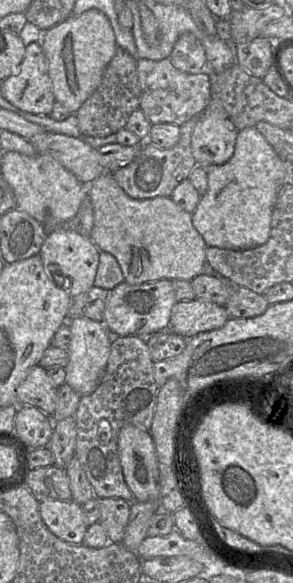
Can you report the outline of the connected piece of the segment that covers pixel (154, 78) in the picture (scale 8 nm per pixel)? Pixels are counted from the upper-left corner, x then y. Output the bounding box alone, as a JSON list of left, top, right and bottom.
[137,58,211,125]

